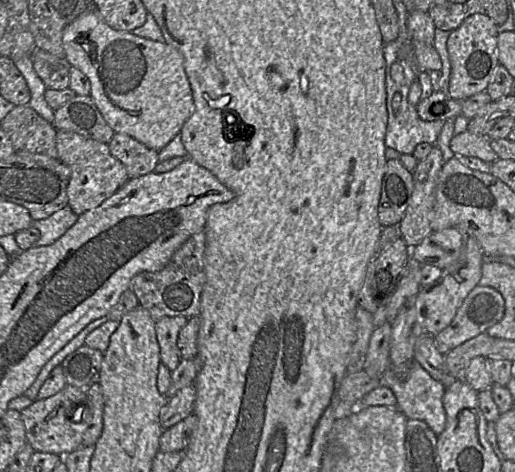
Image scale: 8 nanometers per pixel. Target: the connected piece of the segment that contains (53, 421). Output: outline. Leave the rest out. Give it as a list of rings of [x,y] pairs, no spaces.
[[[67,385],[55,395],[45,399],[37,399],[21,411],[27,444],[35,452],[64,456],[82,447],[82,429],[78,428],[70,417],[72,401],[75,403],[84,402],[88,406],[87,388]]]

